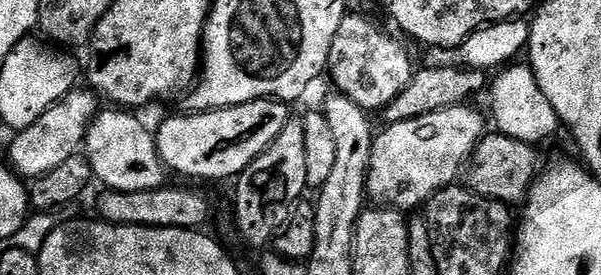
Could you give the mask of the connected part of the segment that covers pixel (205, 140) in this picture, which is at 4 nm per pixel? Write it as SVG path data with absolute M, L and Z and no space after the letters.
M250 100L228 108L212 108L209 112L188 111L187 116L171 116L154 129L157 154L168 173L188 176L191 180L227 180L238 178L250 164L285 130L289 119L288 105L281 100Z

